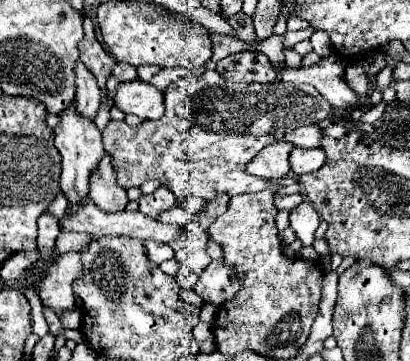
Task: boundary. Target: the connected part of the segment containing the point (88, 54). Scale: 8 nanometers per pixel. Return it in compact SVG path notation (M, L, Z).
M91 17L83 19L83 29L85 29L85 37L83 41L79 41L79 51L81 51L81 61L85 63L85 67L97 77L99 85L103 87L107 83L107 77L111 75L111 69L115 65L113 57L101 47L101 43L95 37L95 27Z

